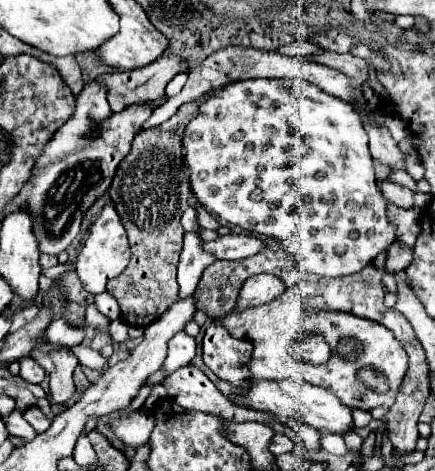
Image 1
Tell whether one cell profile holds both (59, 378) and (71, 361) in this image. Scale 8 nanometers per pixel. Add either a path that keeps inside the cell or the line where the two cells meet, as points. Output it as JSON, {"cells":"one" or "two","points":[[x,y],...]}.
{"cells":"one","points":[[60,368]]}

